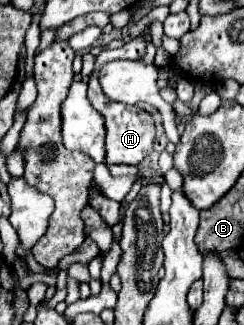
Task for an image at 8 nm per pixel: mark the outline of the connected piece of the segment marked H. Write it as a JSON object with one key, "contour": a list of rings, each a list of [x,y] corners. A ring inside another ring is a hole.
{"contour":[[[88,91],[88,99],[94,105],[94,109],[104,117],[106,127],[106,165],[122,163],[122,165],[140,165],[140,161],[154,151],[154,139],[156,139],[156,123],[154,115],[136,107],[136,105],[122,105],[116,101],[110,101],[100,91]]]}

